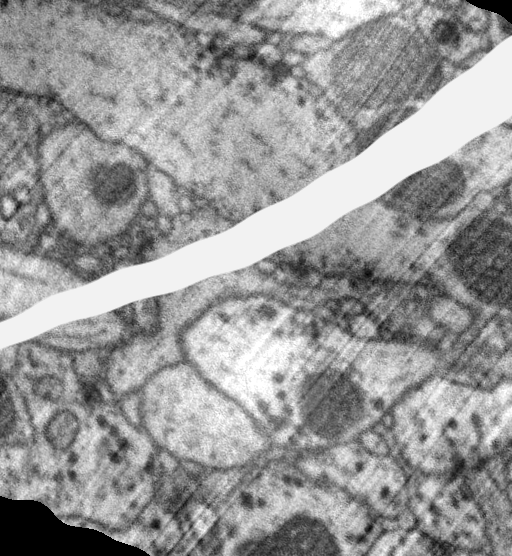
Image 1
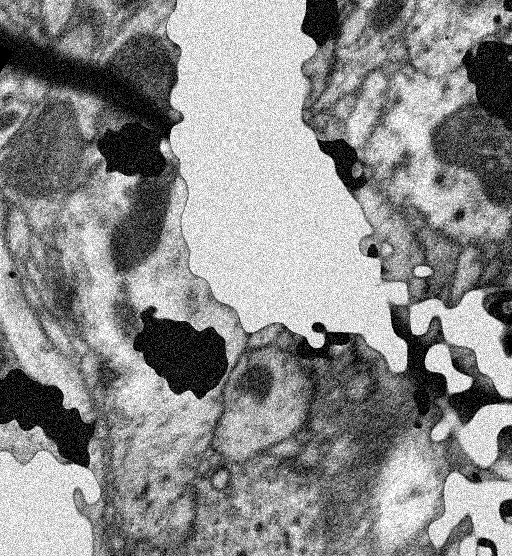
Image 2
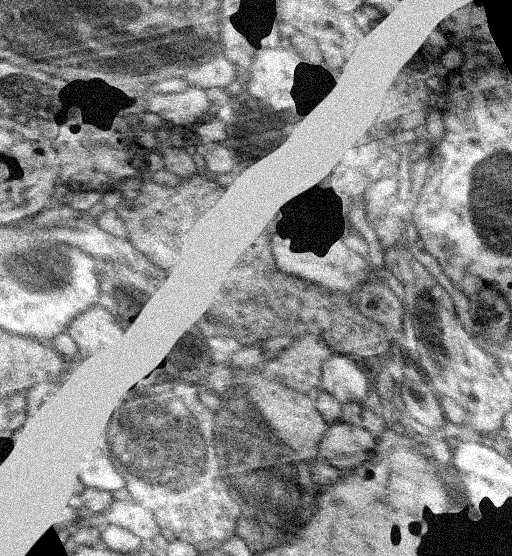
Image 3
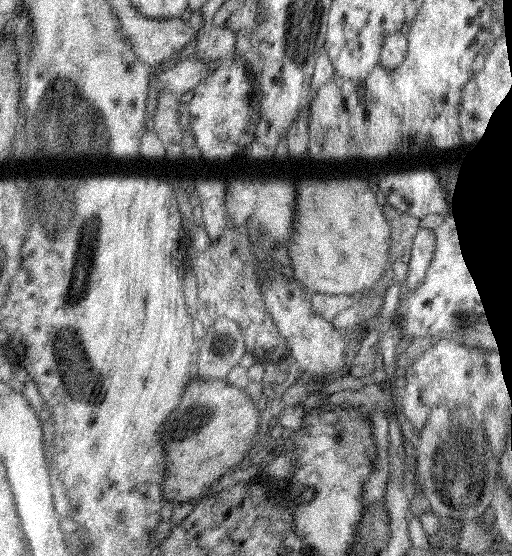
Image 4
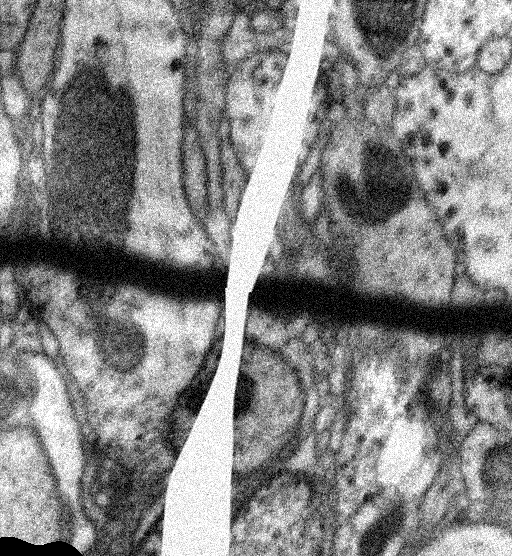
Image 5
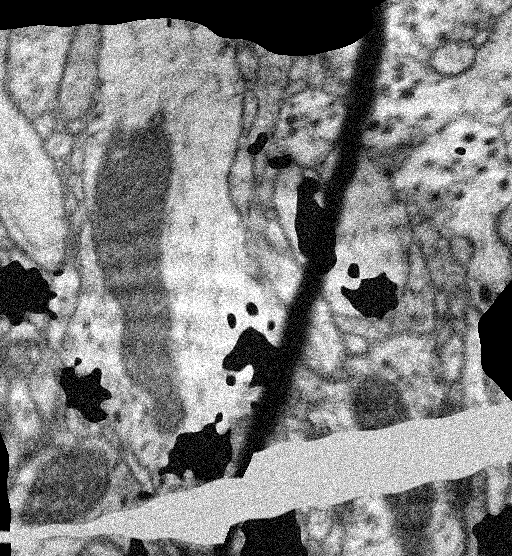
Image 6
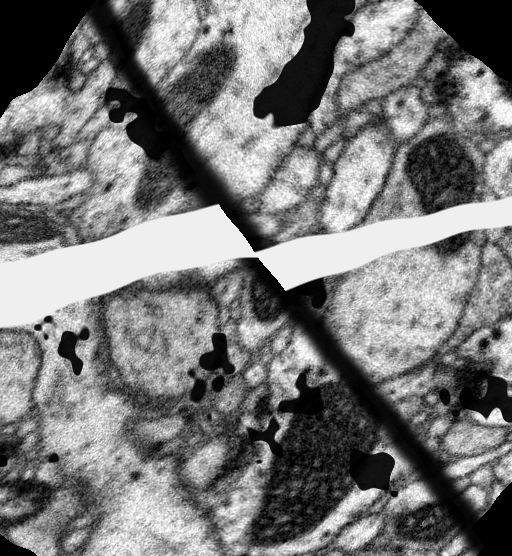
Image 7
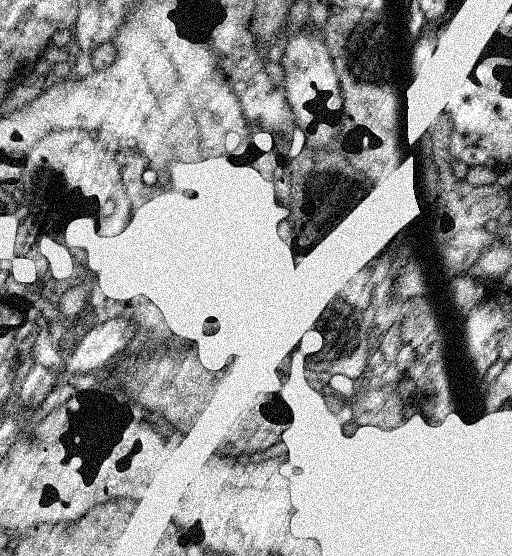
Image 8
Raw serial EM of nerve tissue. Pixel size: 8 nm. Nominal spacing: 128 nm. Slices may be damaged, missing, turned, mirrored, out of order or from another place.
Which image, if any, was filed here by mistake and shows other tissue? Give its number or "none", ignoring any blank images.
3

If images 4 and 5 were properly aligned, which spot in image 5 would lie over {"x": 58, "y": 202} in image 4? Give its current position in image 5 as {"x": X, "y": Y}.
{"x": 85, "y": 237}

